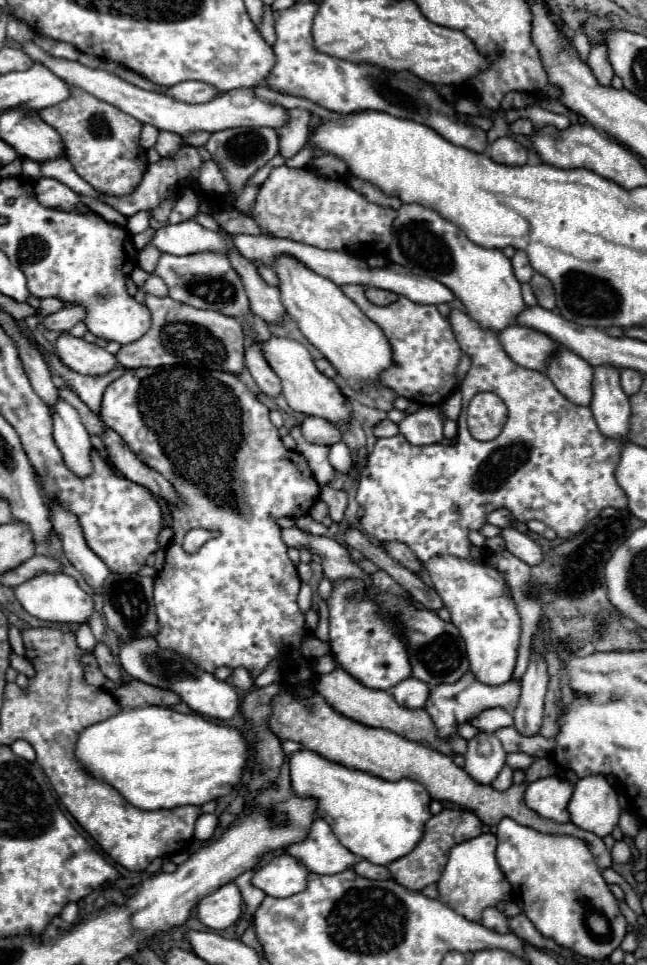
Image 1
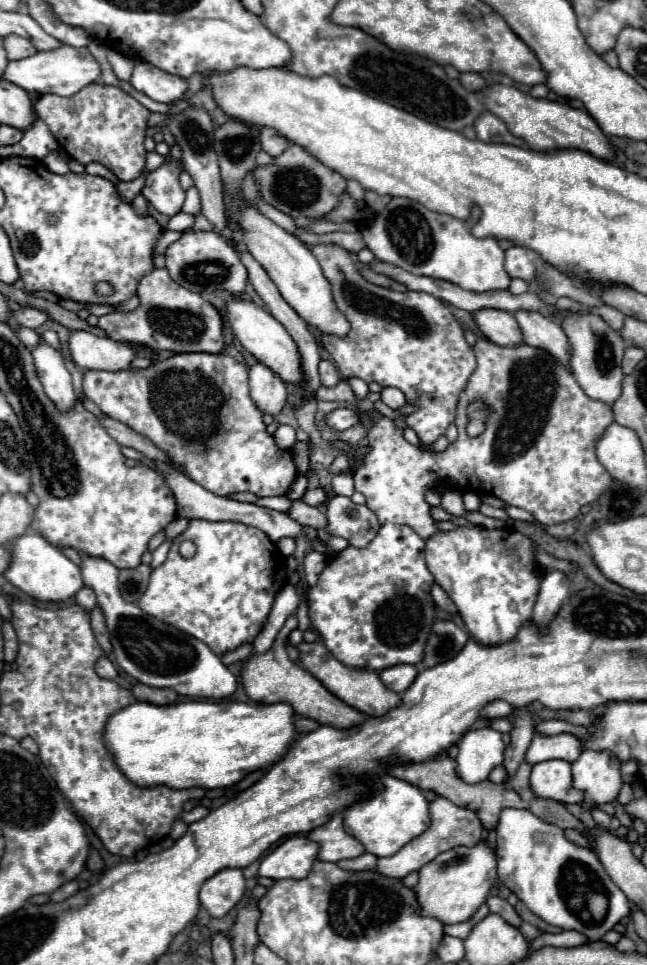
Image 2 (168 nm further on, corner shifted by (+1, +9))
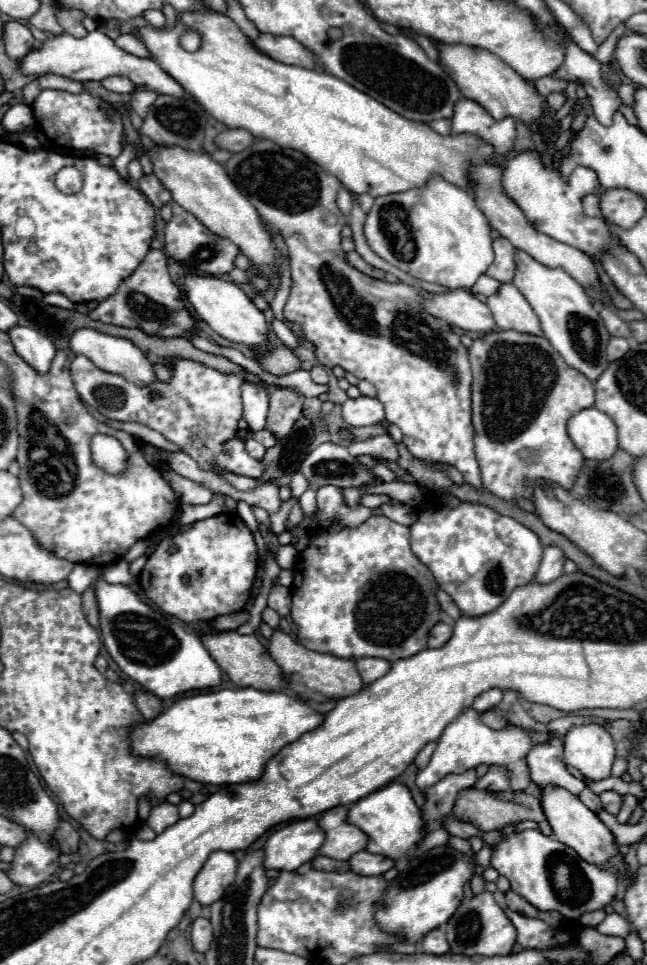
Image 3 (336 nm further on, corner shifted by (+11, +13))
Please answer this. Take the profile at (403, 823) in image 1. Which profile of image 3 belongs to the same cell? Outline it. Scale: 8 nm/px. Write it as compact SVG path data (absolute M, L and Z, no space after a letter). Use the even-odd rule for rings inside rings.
M392 781L380 791L374 791L370 797L354 803L348 811L348 823L356 825L368 835L366 849L370 853L380 853L392 857L394 861L410 859L416 853L416 843L422 839L420 809L412 799L410 789L398 781Z

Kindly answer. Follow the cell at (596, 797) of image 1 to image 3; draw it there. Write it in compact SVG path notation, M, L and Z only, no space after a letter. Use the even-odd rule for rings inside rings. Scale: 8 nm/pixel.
M602 725L574 727L564 735L564 763L586 779L602 781L610 777L614 759L614 741Z

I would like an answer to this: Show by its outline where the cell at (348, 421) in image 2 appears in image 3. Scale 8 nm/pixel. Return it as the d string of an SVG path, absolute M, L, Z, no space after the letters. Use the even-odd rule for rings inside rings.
M372 397L348 399L342 405L342 417L352 427L376 425L376 423L384 421L384 405L378 399L372 399Z

